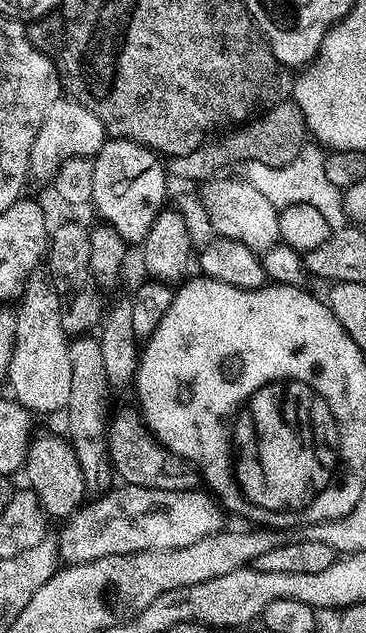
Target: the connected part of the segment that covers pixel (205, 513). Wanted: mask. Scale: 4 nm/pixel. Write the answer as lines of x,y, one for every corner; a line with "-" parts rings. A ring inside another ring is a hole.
119,485
98,496
90,505
84,505
66,520
63,532
58,532
60,557
64,564
88,563
110,555
128,555
138,551
164,551
165,549
183,549
201,541
210,535
224,530
224,508
218,499
206,490
198,489
189,492
170,492
166,489
139,488

